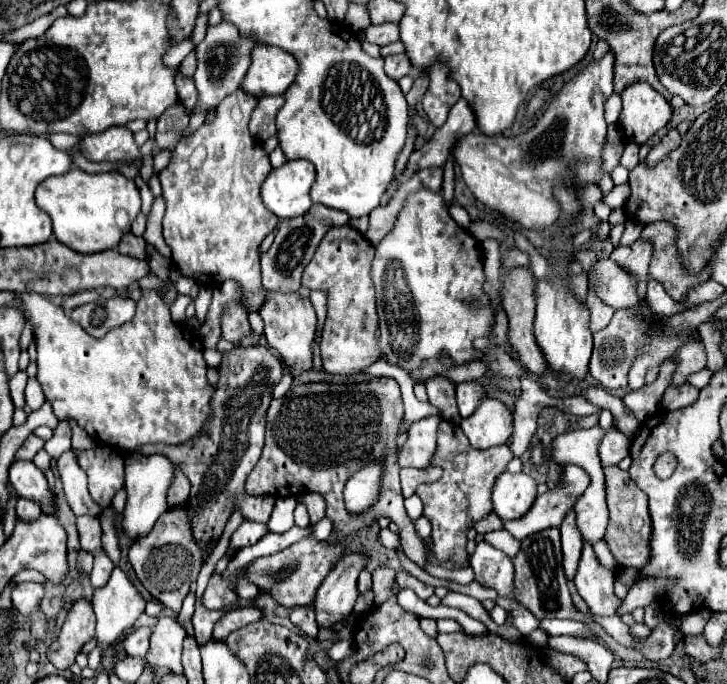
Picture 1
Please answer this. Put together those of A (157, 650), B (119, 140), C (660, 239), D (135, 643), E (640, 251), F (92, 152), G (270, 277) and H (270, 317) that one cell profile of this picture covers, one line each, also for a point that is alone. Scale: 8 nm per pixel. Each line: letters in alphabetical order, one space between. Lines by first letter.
A
B F
C
D
E
G
H

